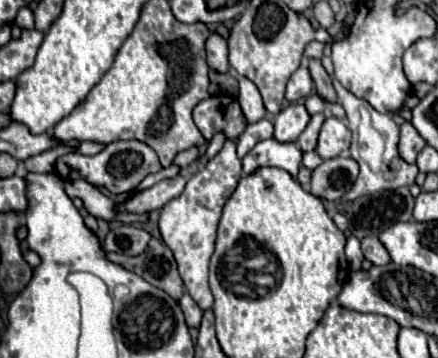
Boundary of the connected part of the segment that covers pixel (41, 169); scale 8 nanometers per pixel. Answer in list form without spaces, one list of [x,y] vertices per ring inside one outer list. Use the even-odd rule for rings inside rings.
[[[59,145],[59,147],[51,149],[51,151],[35,155],[33,159],[27,159],[25,161],[25,169],[31,171],[31,173],[49,173],[49,171],[53,171],[55,159],[69,152],[75,152],[75,148],[69,147],[69,145]]]

